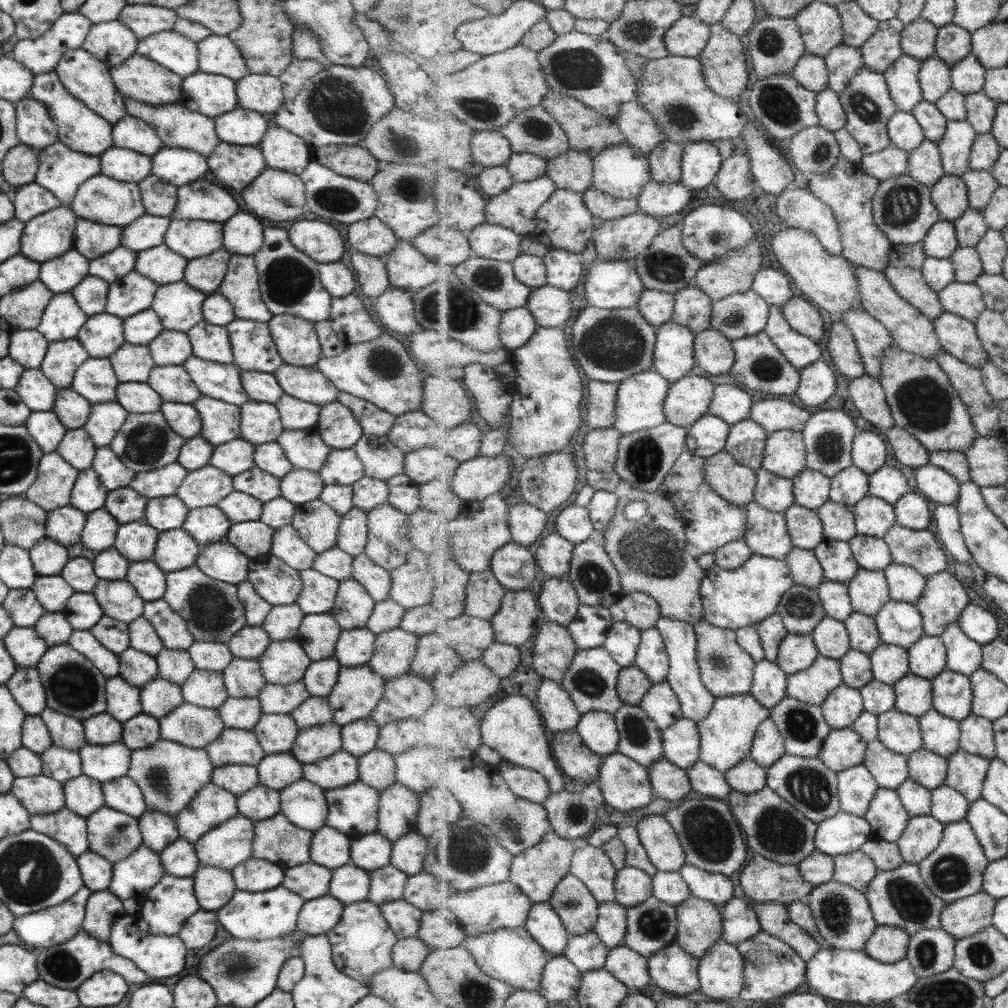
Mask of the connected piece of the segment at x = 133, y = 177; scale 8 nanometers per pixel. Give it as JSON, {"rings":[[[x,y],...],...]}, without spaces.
{"rings":[[[111,147],[99,156],[100,173],[119,182],[138,183],[150,175],[151,159],[126,148]]]}

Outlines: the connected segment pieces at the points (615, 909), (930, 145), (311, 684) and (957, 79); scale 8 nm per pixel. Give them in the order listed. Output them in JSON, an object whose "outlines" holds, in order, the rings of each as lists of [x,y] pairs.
{"outlines":[[[[616,900],[600,903],[594,931],[610,950],[623,946],[625,938],[628,936],[628,908]]],[[[926,138],[919,148],[911,151],[907,174],[921,184],[934,187],[945,173],[938,143]]],[[[334,657],[312,661],[305,669],[302,681],[310,696],[327,697],[336,683],[340,666]]],[[[969,54],[951,67],[953,89],[965,96],[984,91],[988,68],[977,56]]]]}

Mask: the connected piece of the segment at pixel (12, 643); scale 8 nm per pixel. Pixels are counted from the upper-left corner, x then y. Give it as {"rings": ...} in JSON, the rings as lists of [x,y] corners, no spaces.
{"rings":[[[13,627],[3,638],[3,644],[17,667],[36,668],[48,646],[35,629]]]}

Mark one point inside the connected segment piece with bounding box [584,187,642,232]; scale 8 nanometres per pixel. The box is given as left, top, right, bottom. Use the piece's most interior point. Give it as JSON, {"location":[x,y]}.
{"location":[605,207]}

